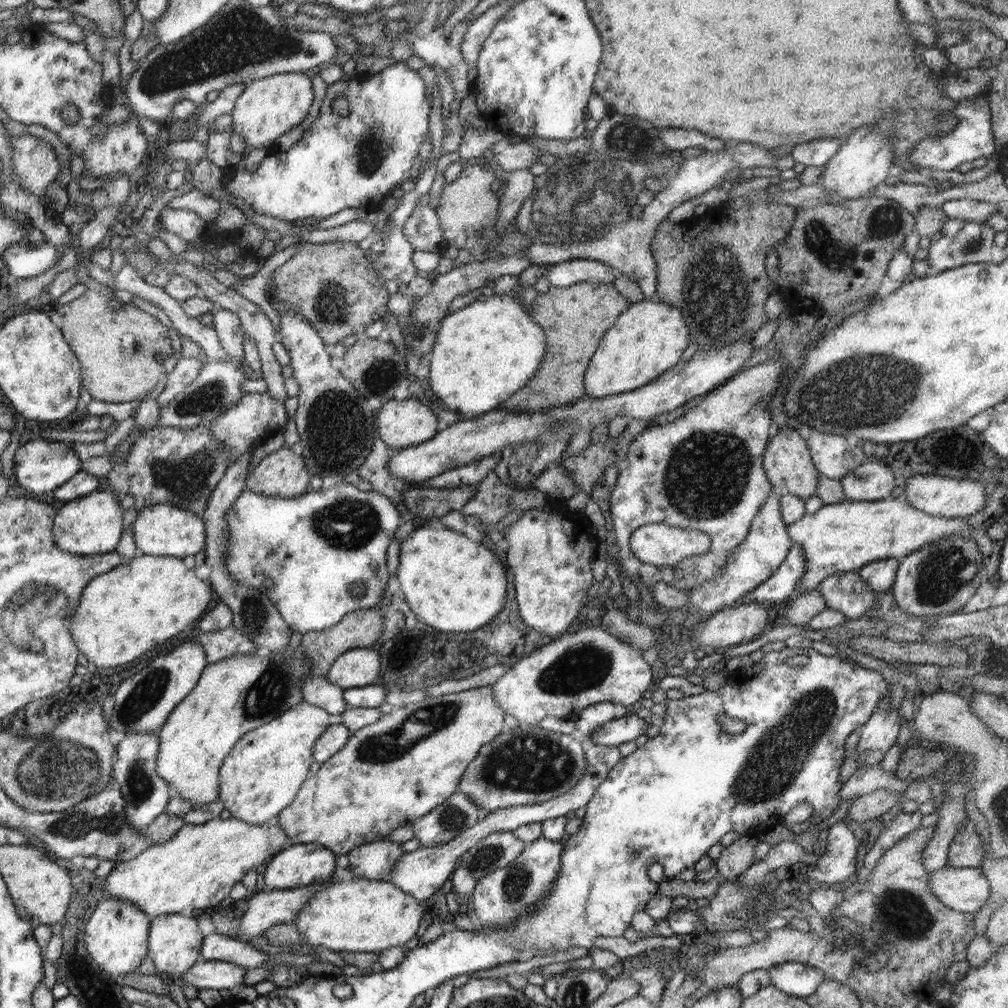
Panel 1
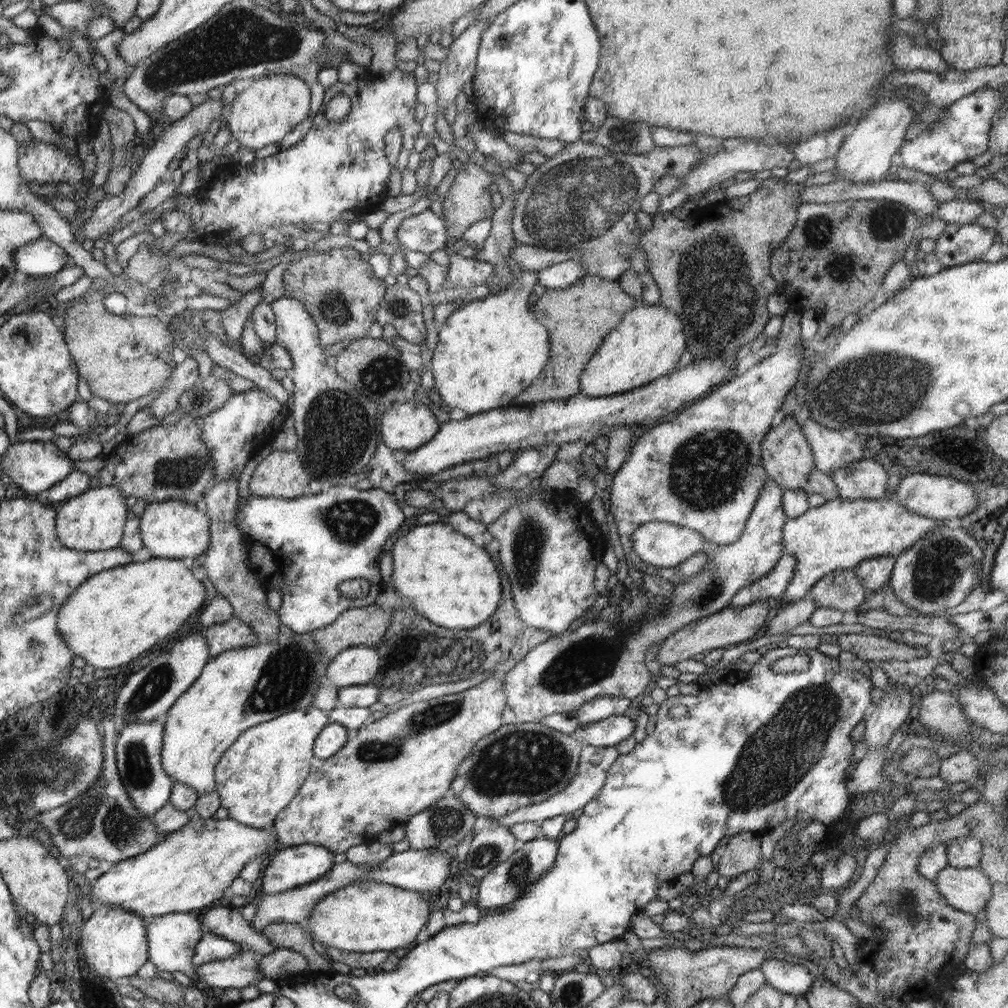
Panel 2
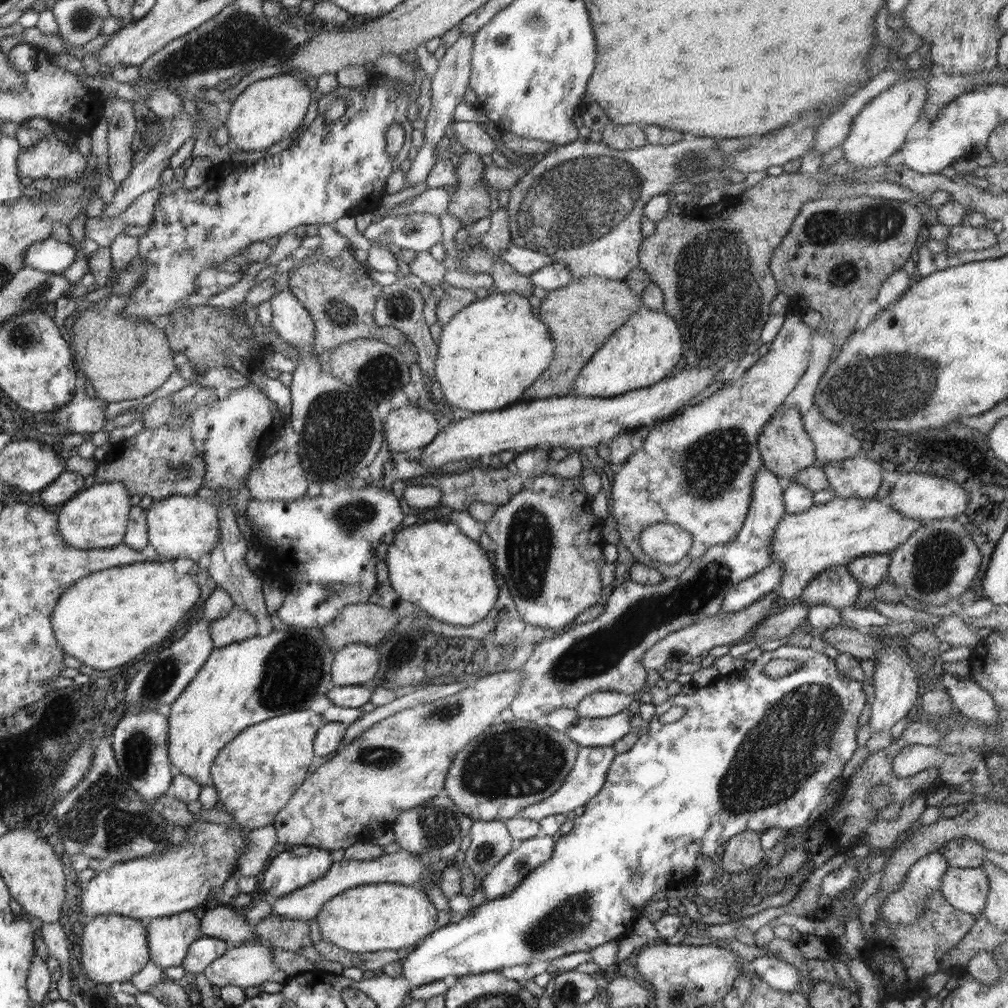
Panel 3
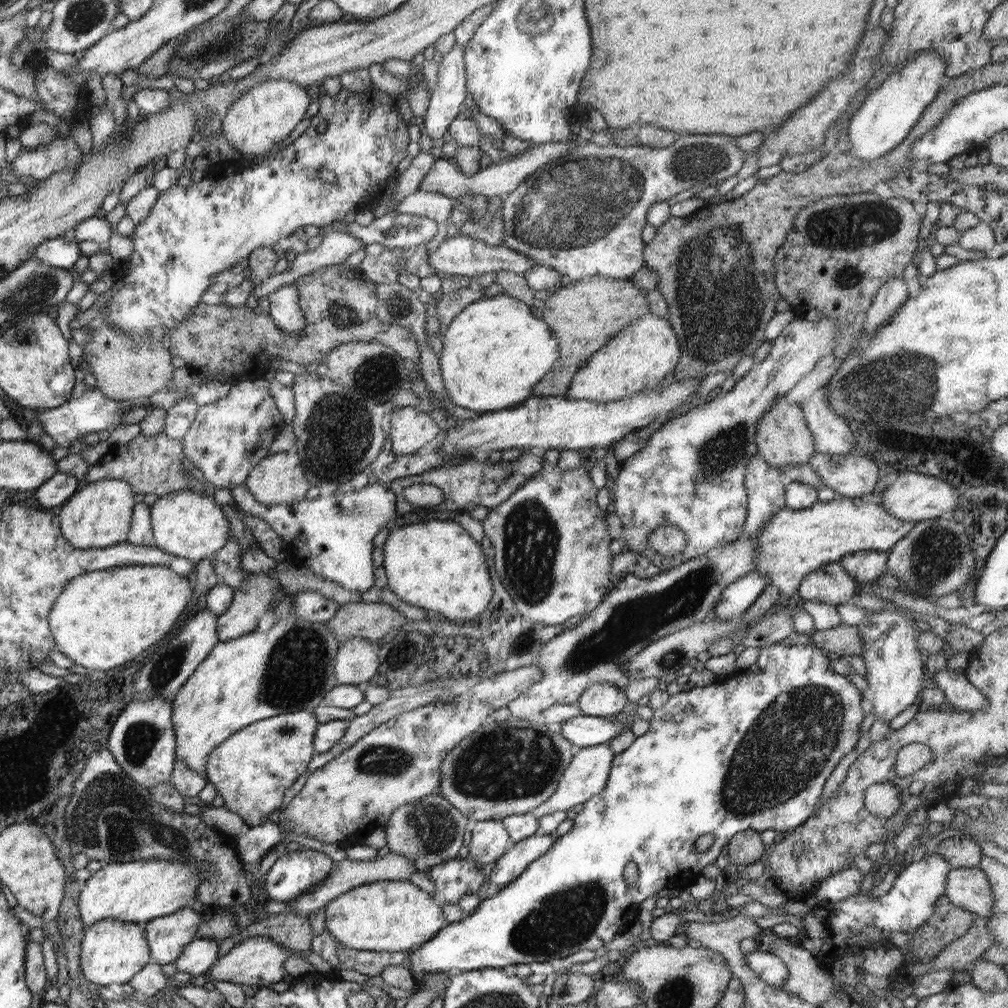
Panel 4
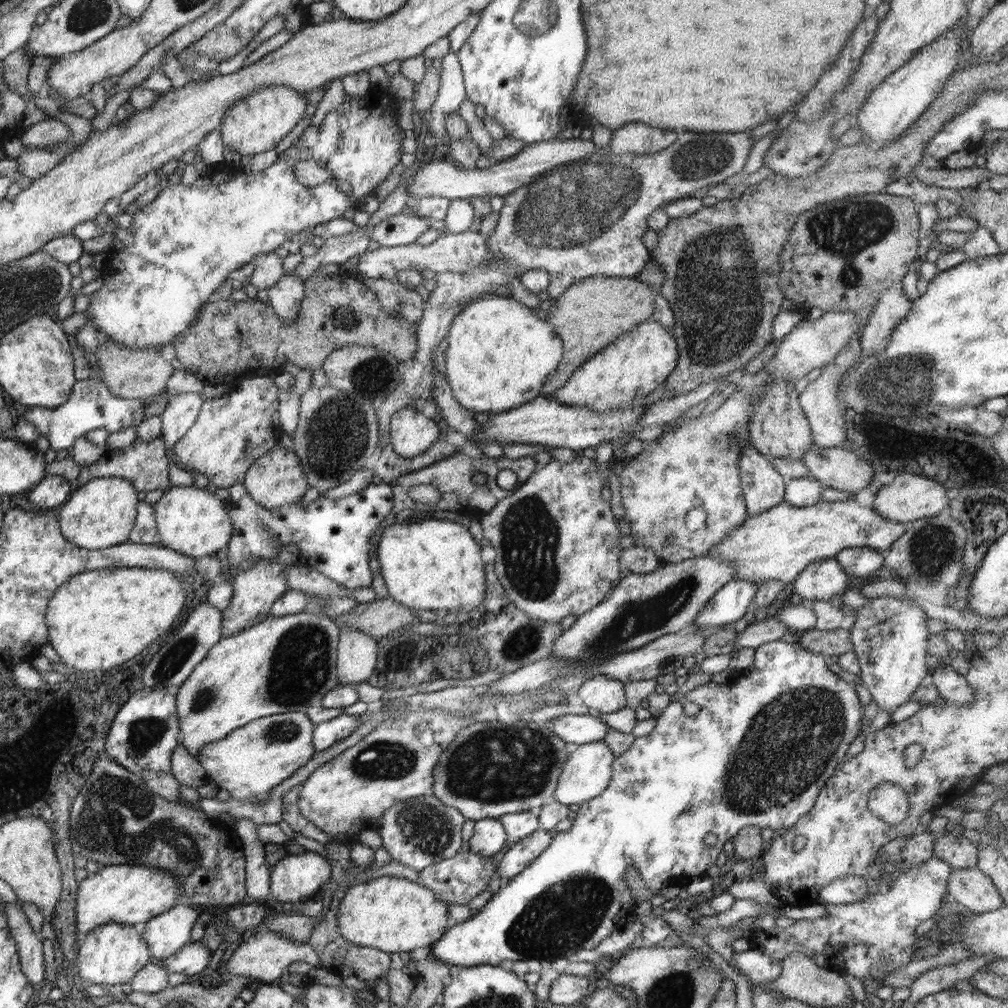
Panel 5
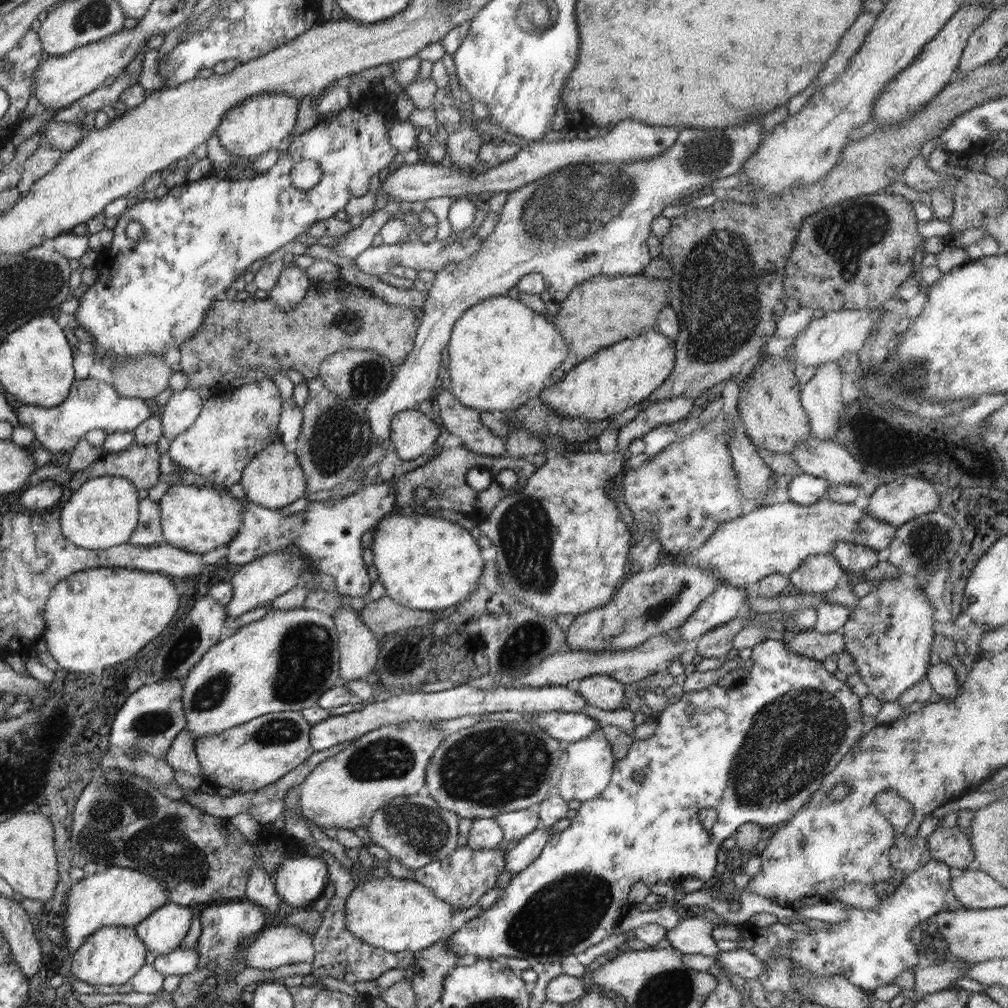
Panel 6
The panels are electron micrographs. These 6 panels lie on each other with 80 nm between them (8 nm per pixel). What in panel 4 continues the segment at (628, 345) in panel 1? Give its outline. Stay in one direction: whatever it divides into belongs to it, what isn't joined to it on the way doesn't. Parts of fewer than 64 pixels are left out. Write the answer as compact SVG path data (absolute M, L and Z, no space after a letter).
M650 312L640 320L633 320L628 328L621 330L602 350L598 350L573 376L565 397L610 403L643 390L652 390L659 387L664 376L676 368L680 355L678 337L669 321L659 316L656 318Z

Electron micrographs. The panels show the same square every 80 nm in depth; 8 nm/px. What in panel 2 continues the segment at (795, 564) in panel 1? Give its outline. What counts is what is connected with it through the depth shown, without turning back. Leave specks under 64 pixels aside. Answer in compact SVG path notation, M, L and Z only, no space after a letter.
M784 552L778 562L764 576L733 594L728 607L748 606L783 596L794 567L795 558Z

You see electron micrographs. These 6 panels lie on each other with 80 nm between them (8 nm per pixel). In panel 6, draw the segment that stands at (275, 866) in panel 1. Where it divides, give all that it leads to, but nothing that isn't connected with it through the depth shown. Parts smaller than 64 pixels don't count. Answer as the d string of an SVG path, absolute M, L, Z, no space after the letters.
M299 854L287 858L275 872L274 888L282 901L301 909L321 898L329 881L324 860Z

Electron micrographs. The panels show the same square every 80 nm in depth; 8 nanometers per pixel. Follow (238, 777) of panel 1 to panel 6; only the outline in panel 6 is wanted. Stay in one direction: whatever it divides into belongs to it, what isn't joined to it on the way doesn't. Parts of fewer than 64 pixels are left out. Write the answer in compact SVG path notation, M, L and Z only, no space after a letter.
M296 711L271 712L246 724L208 735L195 742L195 754L207 783L247 793L276 782L314 753L310 748L310 723Z

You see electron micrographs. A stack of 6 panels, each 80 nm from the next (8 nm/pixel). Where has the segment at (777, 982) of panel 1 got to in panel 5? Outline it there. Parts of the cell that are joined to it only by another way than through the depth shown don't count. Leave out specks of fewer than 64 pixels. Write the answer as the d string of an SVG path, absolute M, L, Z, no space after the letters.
M754 949L734 954L734 961L737 968L754 983L776 980L782 972L780 960Z

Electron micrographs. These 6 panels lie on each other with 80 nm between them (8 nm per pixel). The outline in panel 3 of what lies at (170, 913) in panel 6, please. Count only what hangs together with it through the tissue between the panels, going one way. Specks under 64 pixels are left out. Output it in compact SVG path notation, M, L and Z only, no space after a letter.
M192 911L177 915L147 919L149 924L149 951L159 967L180 966L184 963L194 941L200 939L200 920Z

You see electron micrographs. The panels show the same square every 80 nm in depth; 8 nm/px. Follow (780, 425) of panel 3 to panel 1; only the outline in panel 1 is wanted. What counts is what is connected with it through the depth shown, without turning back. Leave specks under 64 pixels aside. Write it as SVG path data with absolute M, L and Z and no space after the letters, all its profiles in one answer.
M784 426L770 439L763 454L763 467L774 490L795 494L804 500L816 492L819 470L813 463L810 449L798 429Z

